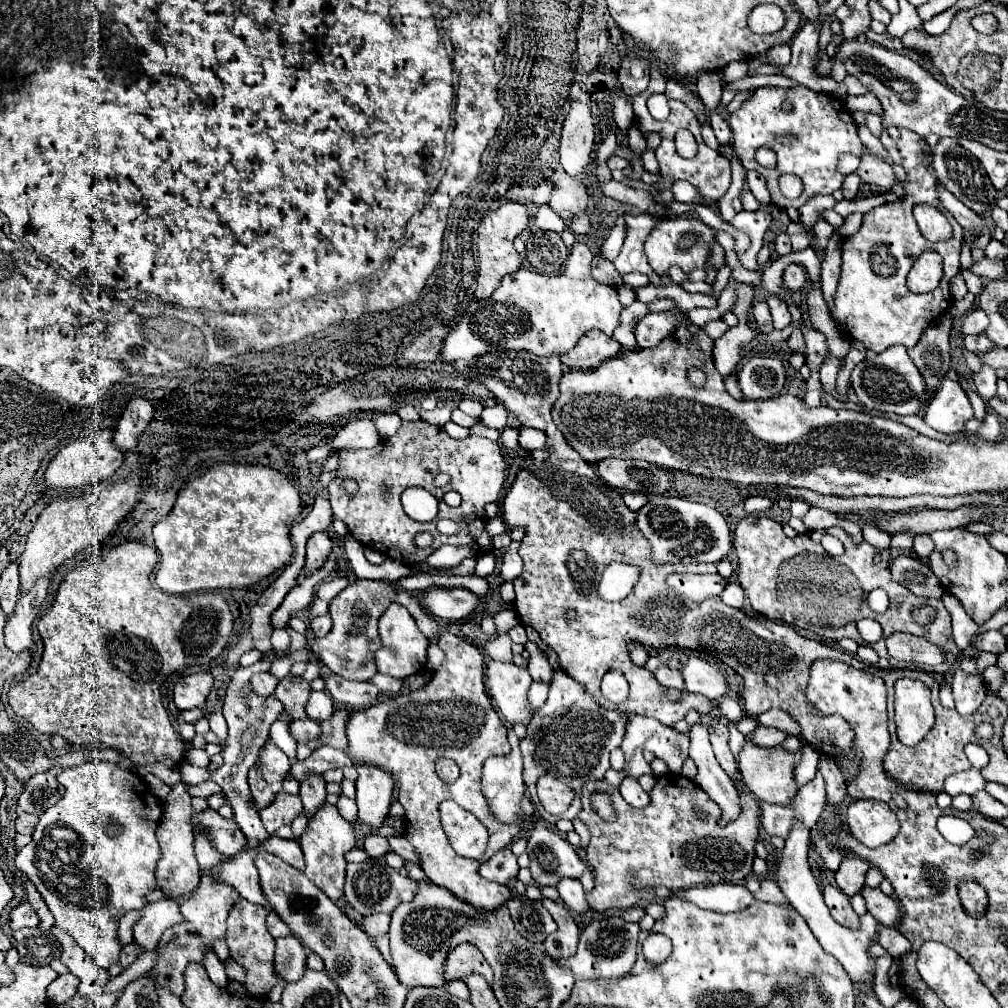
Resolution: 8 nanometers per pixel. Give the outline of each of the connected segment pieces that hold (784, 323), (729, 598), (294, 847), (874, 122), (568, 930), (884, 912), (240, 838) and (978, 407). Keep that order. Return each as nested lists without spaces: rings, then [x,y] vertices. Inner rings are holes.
[[[770,295],[768,299],[766,299],[766,303],[768,303],[768,309],[770,309],[770,313],[772,313],[772,321],[774,321],[774,329],[784,329],[784,327],[788,327],[790,325],[790,311],[788,311],[788,305],[782,301],[782,299],[778,299],[776,295]]]
[[[728,583],[726,589],[720,593],[722,601],[730,607],[736,607],[740,609],[744,605],[744,589],[738,585],[738,583]]]
[[[270,837],[268,841],[260,843],[262,851],[268,851],[268,853],[274,853],[278,855],[280,859],[284,859],[286,863],[294,865],[294,867],[304,867],[304,857],[302,857],[302,851],[300,851],[300,845],[298,841],[294,839],[280,839],[280,837]]]
[[[866,113],[866,127],[872,131],[874,137],[880,137],[882,135],[882,119],[880,119],[880,115]]]
[[[542,899],[542,905],[552,913],[554,921],[558,923],[558,929],[546,937],[544,947],[546,953],[552,959],[562,959],[562,957],[570,957],[576,953],[576,945],[578,945],[578,935],[580,929],[576,925],[576,921],[572,919],[570,911],[550,899]]]
[[[864,887],[862,889],[862,897],[866,901],[866,909],[868,913],[872,913],[874,919],[878,919],[884,925],[898,925],[900,921],[900,905],[894,897],[884,895],[880,889],[872,889],[872,887]]]
[[[212,809],[198,813],[198,819],[200,819],[200,823],[206,825],[206,829],[208,829],[206,835],[212,841],[212,845],[226,857],[238,855],[246,847],[246,837],[240,831],[240,827],[236,827],[236,821],[222,819]]]
[[[966,389],[966,395],[968,395],[968,399],[970,399],[972,407],[974,407],[974,415],[976,417],[984,417],[986,415],[986,403],[984,403],[984,399],[980,399],[980,395],[976,395],[974,389]]]

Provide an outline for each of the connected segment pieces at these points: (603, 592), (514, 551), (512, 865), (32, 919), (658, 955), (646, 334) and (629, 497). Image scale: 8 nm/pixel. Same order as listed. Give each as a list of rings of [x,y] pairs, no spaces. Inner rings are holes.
[[[612,563],[606,567],[598,593],[606,601],[622,601],[638,581],[640,571],[634,565],[624,563]]]
[[[512,543],[512,545],[506,549],[506,553],[504,553],[500,573],[502,573],[502,577],[504,577],[506,581],[514,581],[516,575],[520,575],[520,571],[522,571],[522,559],[520,559],[520,555],[518,555],[518,543]]]
[[[508,847],[498,851],[494,857],[490,857],[488,861],[484,861],[480,865],[480,875],[488,881],[506,885],[512,877],[518,875],[518,863],[516,863],[514,853]]]
[[[20,903],[16,909],[12,909],[10,913],[10,929],[22,929],[22,927],[38,927],[40,919],[36,915],[36,911],[32,909],[30,903]]]
[[[650,933],[644,940],[642,950],[646,959],[653,964],[662,963],[670,955],[672,944],[668,937],[659,933]]]
[[[662,311],[662,313],[648,313],[644,319],[640,319],[636,327],[636,341],[640,349],[652,349],[656,347],[664,337],[668,337],[674,327],[676,319],[680,319],[672,311]]]
[[[624,493],[622,497],[624,497],[626,507],[632,511],[640,511],[646,505],[646,495],[642,495],[642,493]]]

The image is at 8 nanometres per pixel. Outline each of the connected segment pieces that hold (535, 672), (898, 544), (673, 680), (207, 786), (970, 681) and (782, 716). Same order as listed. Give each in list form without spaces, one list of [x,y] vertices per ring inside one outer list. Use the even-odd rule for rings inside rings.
[[[526,643],[526,651],[530,653],[530,661],[528,661],[528,673],[532,675],[534,681],[542,681],[542,683],[552,683],[552,675],[554,669],[550,667],[548,659],[542,655],[542,651],[536,647],[536,643]]]
[[[896,533],[896,535],[892,535],[890,547],[894,547],[894,549],[908,549],[908,547],[912,547],[912,541],[914,541],[912,533]]]
[[[660,667],[656,673],[656,679],[664,685],[664,687],[672,687],[672,689],[678,689],[678,691],[682,691],[684,689],[684,677],[682,677],[682,673],[680,671],[674,671],[674,669],[670,669],[670,667]]]
[[[204,781],[204,783],[198,783],[198,785],[188,785],[188,793],[192,797],[210,797],[212,793],[218,793],[218,791],[222,791],[222,789],[212,781]]]
[[[962,669],[954,673],[952,693],[956,701],[956,711],[960,715],[970,715],[980,707],[980,689],[986,689],[980,675],[968,675]]]
[[[780,709],[766,711],[760,717],[760,725],[762,727],[776,727],[776,729],[788,733],[788,735],[794,735],[794,737],[800,735],[800,725],[792,717],[788,717],[784,711],[780,711]]]

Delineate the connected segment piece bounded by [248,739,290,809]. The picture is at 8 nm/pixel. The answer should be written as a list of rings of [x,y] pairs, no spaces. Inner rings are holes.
[[[268,739],[264,743],[264,751],[260,751],[260,759],[256,767],[248,771],[248,783],[252,789],[254,805],[258,809],[272,803],[272,797],[282,791],[282,781],[288,773],[290,759]]]

